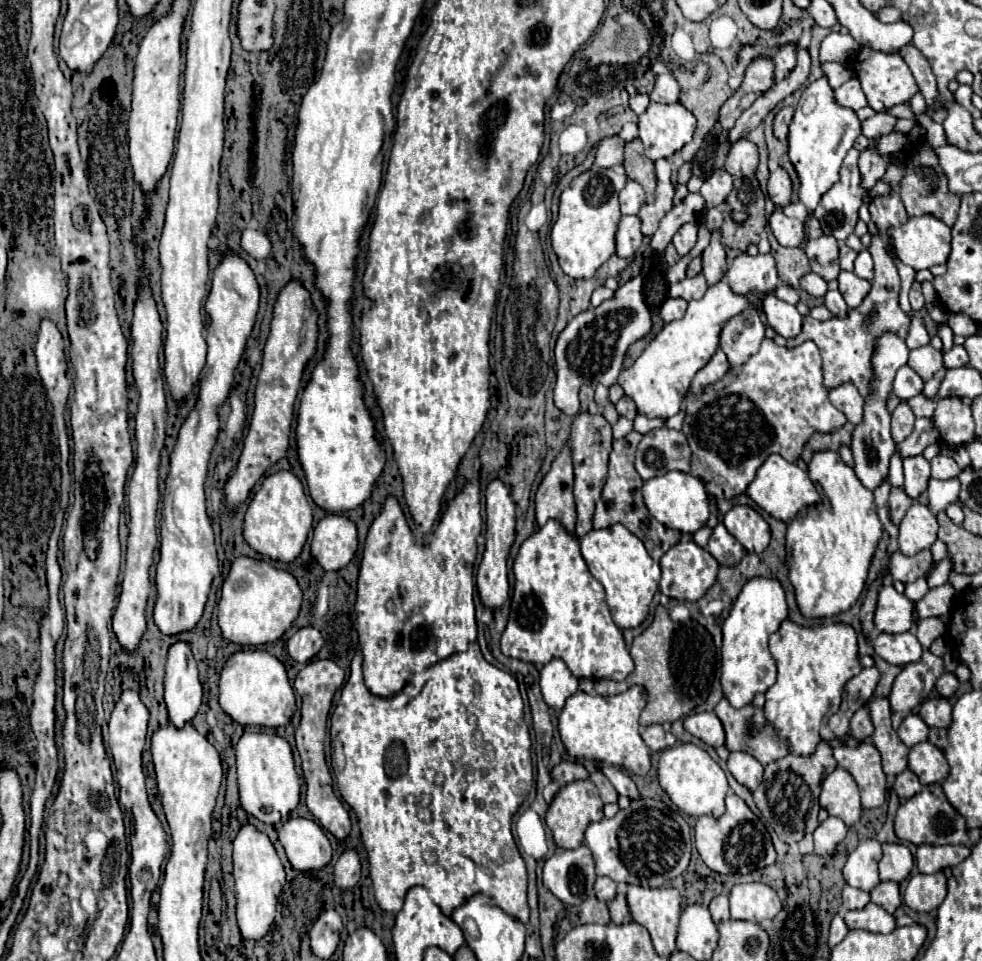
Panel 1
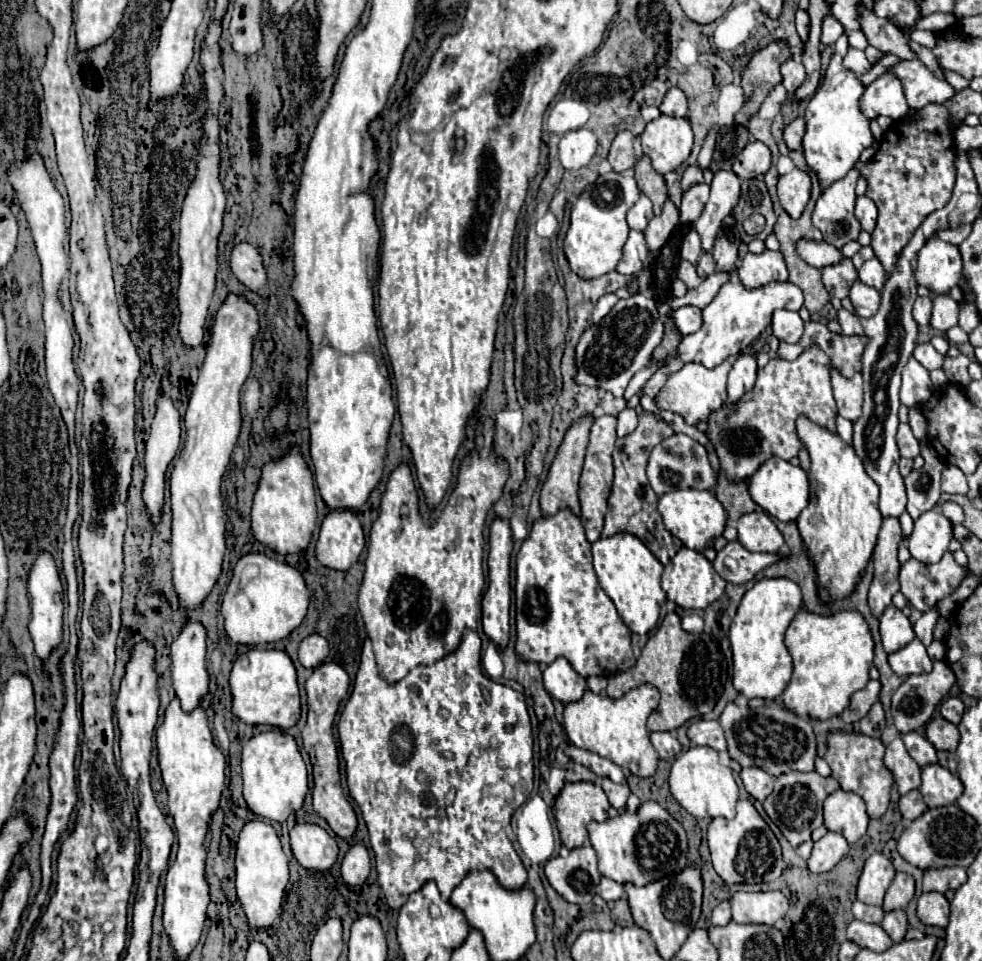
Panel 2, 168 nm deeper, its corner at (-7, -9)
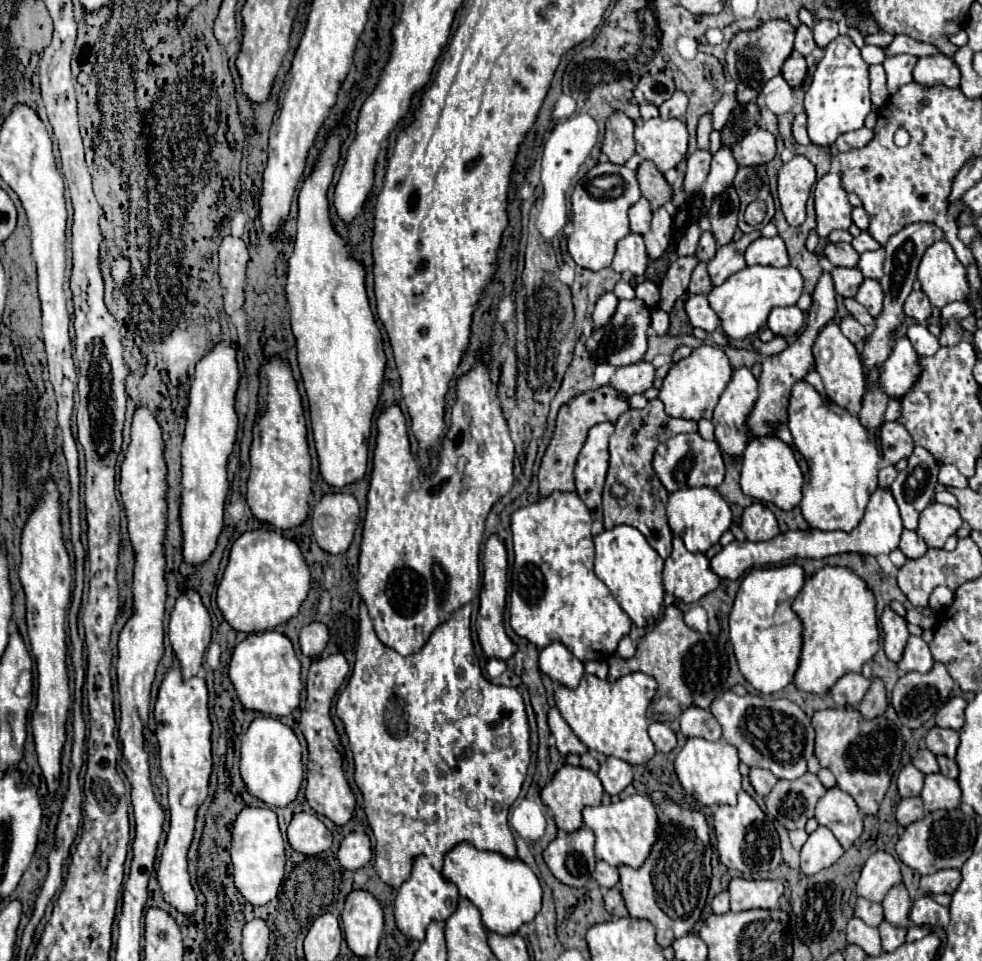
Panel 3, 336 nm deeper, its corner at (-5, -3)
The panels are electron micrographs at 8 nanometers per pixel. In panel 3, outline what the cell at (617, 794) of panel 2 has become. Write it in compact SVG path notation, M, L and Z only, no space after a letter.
M609 756L609 758L601 764L597 776L599 776L605 792L607 792L609 796L617 796L619 792L623 792L623 790L631 784L631 780L633 780L633 770L631 770L631 766L629 766L625 760L619 760L619 758L611 758L611 756Z

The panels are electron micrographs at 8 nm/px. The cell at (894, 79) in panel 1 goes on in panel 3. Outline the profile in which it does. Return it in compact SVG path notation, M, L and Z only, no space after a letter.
M943 54L919 58L913 68L913 80L925 88L933 88L937 84L943 84L947 88L959 88L959 78L961 74L955 60Z

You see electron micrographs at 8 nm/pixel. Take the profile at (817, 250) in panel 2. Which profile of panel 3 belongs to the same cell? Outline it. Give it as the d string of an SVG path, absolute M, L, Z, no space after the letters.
M827 244L825 246L825 258L833 264L833 266L847 266L847 268L853 268L857 266L857 260L859 260L859 254L853 250L851 244Z

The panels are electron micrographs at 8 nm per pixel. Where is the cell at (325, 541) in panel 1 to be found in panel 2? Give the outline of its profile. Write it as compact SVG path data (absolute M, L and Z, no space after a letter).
M351 510L329 512L317 538L317 560L333 570L349 570L365 546L363 528Z

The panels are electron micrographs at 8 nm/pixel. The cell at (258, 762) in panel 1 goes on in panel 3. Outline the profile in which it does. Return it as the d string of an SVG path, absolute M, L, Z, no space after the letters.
M255 718L243 734L239 770L249 794L259 798L267 806L283 808L293 802L303 782L301 744L295 732L275 718Z

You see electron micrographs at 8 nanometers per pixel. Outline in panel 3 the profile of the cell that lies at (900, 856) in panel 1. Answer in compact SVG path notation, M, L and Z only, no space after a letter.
M895 884L887 896L881 902L883 910L885 910L885 920L889 920L891 924L901 924L907 928L907 914L911 908L911 900L907 894L905 884Z

